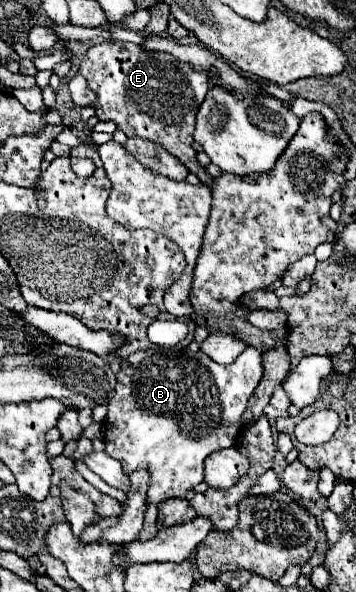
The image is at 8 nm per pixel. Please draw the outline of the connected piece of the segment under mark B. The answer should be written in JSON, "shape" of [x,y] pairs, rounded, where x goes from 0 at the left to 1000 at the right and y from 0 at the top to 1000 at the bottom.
{"shape":[[[697,584],[652,615],[635,615],[635,618],[618,618],[607,615],[601,608],[590,608],[573,595],[534,595],[534,591],[500,591],[500,588],[416,588],[416,591],[388,591],[376,598],[365,598],[348,611],[343,611],[343,622],[337,628],[326,632],[331,639],[331,649],[326,649],[326,662],[315,669],[315,676],[303,679],[303,703],[298,703],[298,713],[292,713],[292,750],[298,750],[298,767],[309,767],[315,774],[326,774],[343,791],[348,791],[348,801],[365,804],[371,797],[382,794],[410,794],[421,801],[421,824],[416,824],[416,838],[410,838],[410,851],[449,851],[461,845],[478,845],[478,841],[522,841],[522,831],[534,831],[551,818],[562,818],[573,811],[573,777],[584,774],[584,767],[596,767],[601,760],[624,760],[624,757],[646,757],[657,753],[663,747],[663,736],[674,730],[674,706],[680,706],[680,696],[691,693],[691,682],[713,662],[713,655],[725,652],[730,639],[736,639],[736,595],[725,595],[719,588]]]}

